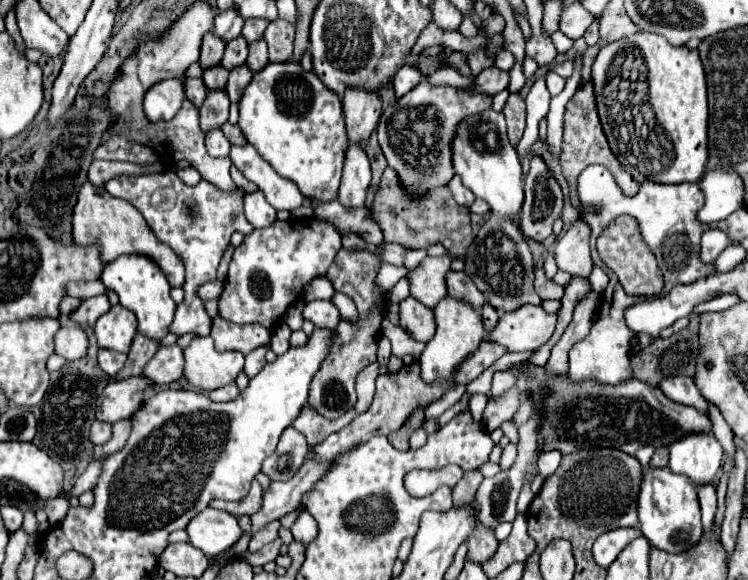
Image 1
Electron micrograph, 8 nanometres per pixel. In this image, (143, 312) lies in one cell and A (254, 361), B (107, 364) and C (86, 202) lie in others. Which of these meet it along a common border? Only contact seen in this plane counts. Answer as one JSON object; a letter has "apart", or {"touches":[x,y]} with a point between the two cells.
{"A":"apart","B":"apart","C":{"touches":[148,257]}}

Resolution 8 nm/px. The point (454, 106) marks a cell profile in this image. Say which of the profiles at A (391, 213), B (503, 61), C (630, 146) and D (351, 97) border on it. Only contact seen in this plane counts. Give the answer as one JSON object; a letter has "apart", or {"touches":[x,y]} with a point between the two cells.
{"A":{"touches":[397,179]},"B":"apart","C":"apart","D":{"touches":[378,120]}}

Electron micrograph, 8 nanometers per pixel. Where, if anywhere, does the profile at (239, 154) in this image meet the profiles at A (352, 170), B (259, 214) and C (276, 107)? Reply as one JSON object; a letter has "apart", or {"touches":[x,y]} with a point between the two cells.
{"A":"apart","B":{"touches":[266,199]},"C":{"touches":[274,168]}}

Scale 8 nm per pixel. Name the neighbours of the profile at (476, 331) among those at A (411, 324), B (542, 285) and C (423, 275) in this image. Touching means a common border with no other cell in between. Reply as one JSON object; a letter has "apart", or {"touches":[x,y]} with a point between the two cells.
{"A":{"touches":[435,325]},"B":"apart","C":{"touches":[439,301]}}

